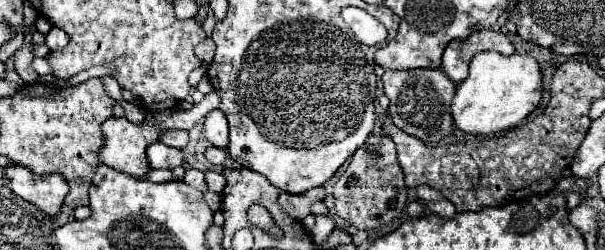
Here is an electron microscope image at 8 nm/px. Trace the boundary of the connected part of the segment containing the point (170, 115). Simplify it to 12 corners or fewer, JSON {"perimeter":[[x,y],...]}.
{"perimeter":[[217,92],[191,110],[147,112],[143,124],[109,118],[101,162],[143,180],[147,146],[189,130],[219,106]]}

